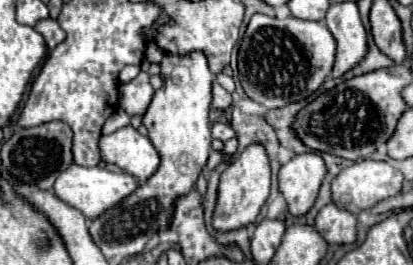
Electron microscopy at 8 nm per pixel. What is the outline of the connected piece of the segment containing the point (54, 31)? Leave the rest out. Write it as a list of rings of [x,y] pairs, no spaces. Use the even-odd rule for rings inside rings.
[[[43,19],[43,21],[39,21],[35,25],[35,31],[39,31],[43,35],[45,45],[49,49],[53,49],[55,45],[59,45],[65,39],[65,33],[63,33],[63,29],[59,27],[59,23],[55,19]]]

